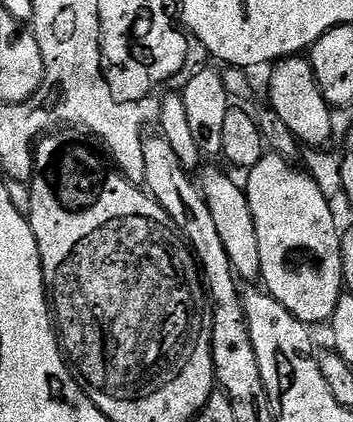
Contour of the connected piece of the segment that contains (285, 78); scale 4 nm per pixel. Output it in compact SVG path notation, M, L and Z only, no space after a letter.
M298 54L276 61L276 63L272 65L271 71L273 71L273 73L269 76L268 107L275 114L279 114L279 118L283 120L284 125L291 130L291 134L293 134L302 145L308 146L310 149L325 148L326 145L328 145L328 140L333 136L333 115L335 115L335 112L331 105L323 98L323 94L319 90L319 82L313 73L312 64L309 63L304 55Z

